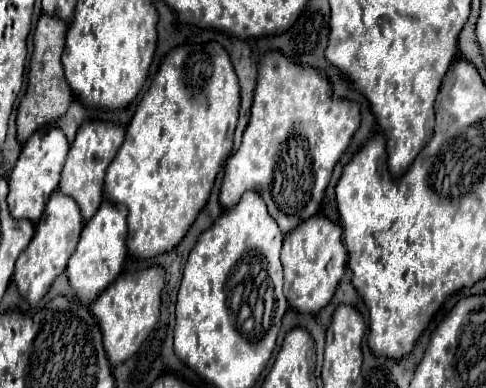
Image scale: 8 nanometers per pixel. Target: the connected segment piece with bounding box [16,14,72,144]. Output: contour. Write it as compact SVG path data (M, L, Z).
M42 14L36 24L34 52L30 58L30 72L28 72L28 88L18 106L18 116L16 116L20 144L24 144L40 126L54 124L58 118L62 118L72 102L72 92L64 78L62 60L60 60L62 52L64 52L66 30L68 30L68 26L60 18L52 18L48 14Z

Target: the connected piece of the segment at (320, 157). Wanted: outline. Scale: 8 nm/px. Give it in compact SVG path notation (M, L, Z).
M268 52L258 68L252 114L242 144L224 168L220 204L230 210L244 192L256 190L264 196L280 230L288 234L318 212L332 170L348 150L358 126L358 104L334 98L330 82L320 70L302 68L280 52Z

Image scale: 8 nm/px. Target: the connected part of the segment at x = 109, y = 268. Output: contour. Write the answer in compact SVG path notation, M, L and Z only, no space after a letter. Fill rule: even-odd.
M102 202L98 212L94 214L92 220L86 222L80 242L70 256L66 276L70 282L70 288L74 290L76 298L82 304L92 304L106 288L110 282L116 280L116 276L122 270L124 258L126 258L126 238L124 238L124 222L126 214L122 206L116 206L112 202Z

